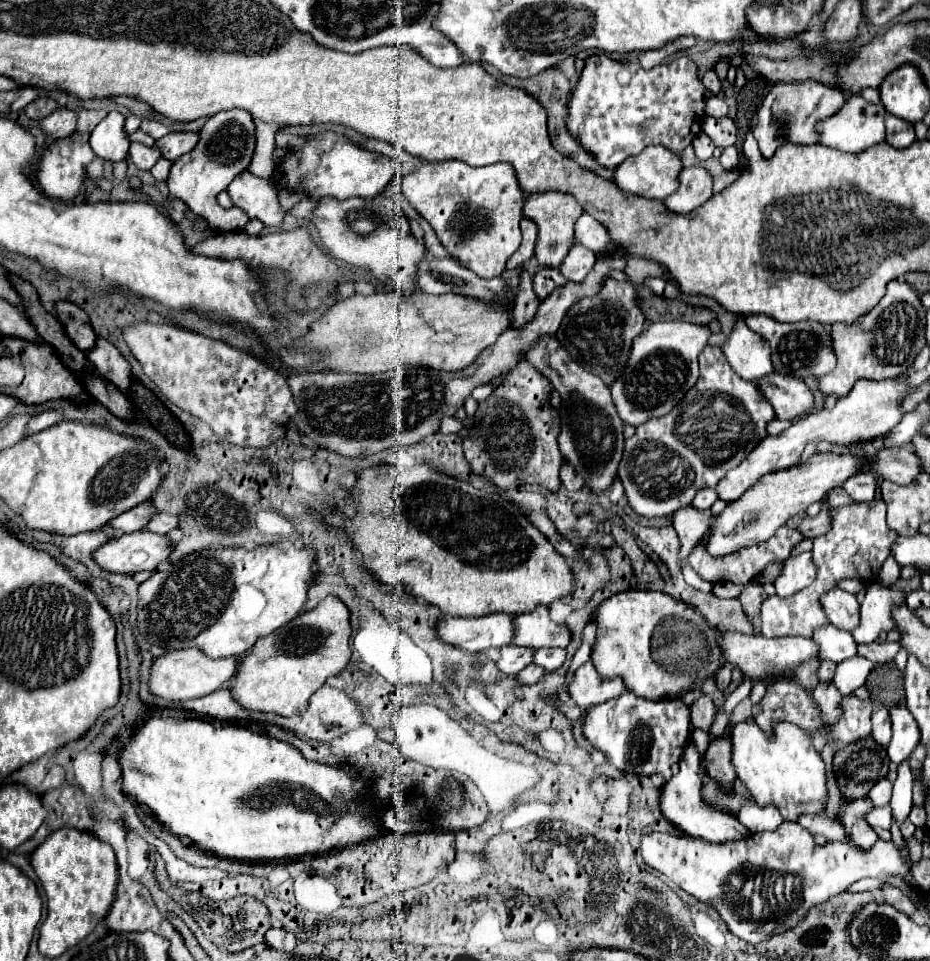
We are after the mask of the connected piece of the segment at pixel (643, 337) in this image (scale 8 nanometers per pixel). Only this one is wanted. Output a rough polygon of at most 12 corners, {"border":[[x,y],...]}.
{"border":[[650,324],[612,400],[638,428],[698,380],[712,330]]}

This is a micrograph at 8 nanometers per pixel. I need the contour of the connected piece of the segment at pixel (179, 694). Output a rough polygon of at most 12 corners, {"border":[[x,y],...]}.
{"border":[[156,658],[150,692],[182,702],[228,688],[240,658]]}

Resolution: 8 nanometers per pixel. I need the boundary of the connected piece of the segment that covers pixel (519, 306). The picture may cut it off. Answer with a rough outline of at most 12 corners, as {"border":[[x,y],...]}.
{"border":[[522,268],[514,300],[514,326],[534,318],[540,298]]}

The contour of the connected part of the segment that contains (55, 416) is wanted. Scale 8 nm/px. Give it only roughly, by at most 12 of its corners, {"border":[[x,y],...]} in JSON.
{"border":[[46,410],[30,420],[28,434],[64,420],[62,410]]}

